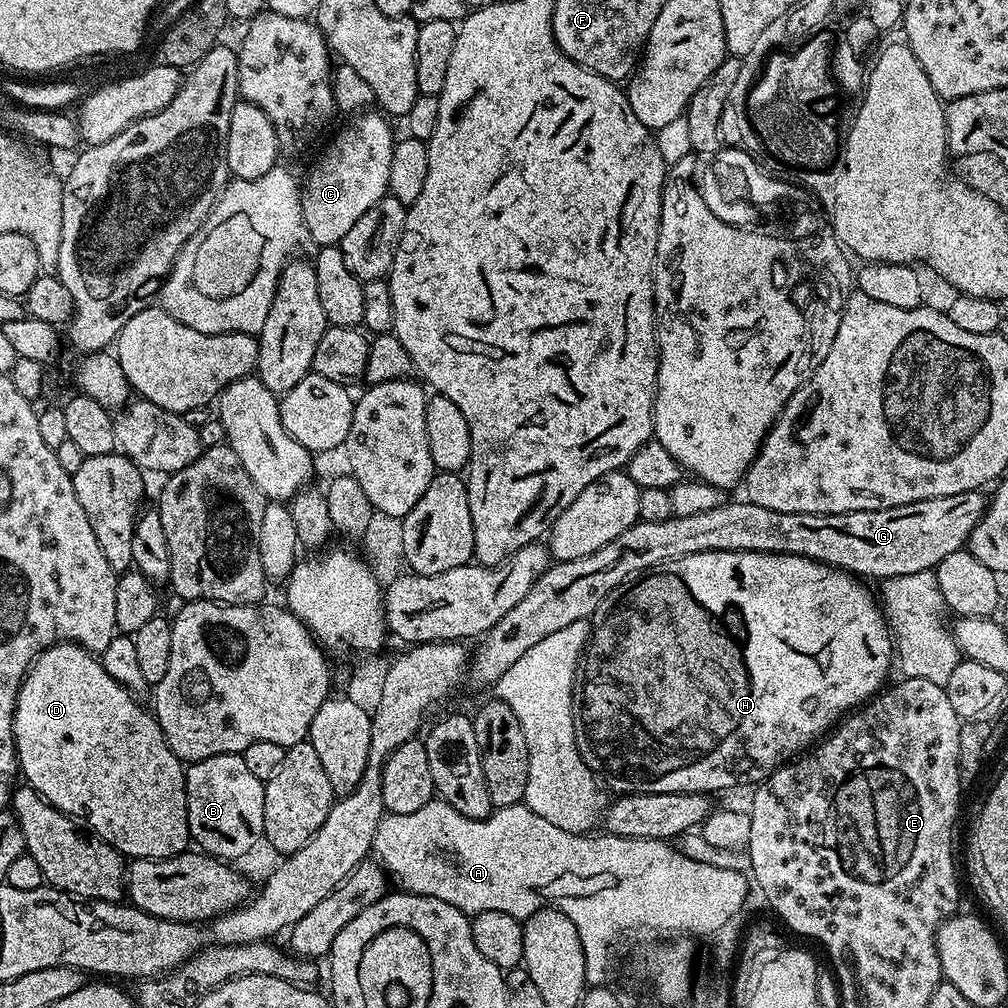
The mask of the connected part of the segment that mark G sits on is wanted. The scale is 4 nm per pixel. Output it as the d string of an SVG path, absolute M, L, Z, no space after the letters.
M977 490L974 492L967 492L966 494L950 494L942 498L926 498L918 502L910 502L906 506L898 506L897 508L887 508L886 510L870 510L869 512L847 512L846 514L826 514L819 516L818 514L782 514L782 510L766 510L766 506L758 506L757 504L750 504L743 499L719 504L714 510L704 510L702 514L690 514L689 516L674 516L669 520L662 522L646 522L640 520L634 526L630 526L626 530L622 530L622 534L618 534L618 538L614 538L614 542L606 542L606 546L602 546L602 550L594 550L594 554L586 554L586 558L574 558L573 560L561 560L553 563L547 568L543 574L538 578L538 582L534 582L534 586L530 588L530 594L526 594L526 598L522 598L522 602L518 602L518 606L514 606L514 610L510 610L510 614L506 614L506 618L499 620L489 632L484 633L480 644L470 656L470 680L476 684L488 684L494 686L498 682L498 678L502 678L502 674L506 674L506 670L510 670L510 666L514 666L514 662L518 662L518 658L522 658L522 654L526 654L526 650L530 650L530 646L535 646L536 643L542 642L542 638L546 638L546 634L554 634L557 630L563 630L566 626L570 626L570 622L578 622L579 620L588 620L596 612L596 608L606 598L608 592L613 592L616 587L624 580L629 580L631 576L638 576L645 572L648 568L656 568L660 564L665 564L671 560L677 560L683 556L690 554L698 554L699 552L777 552L778 554L790 554L791 556L809 556L812 560L817 560L819 564L830 564L833 568L843 568L845 572L855 574L860 578L868 578L864 576L880 576L879 578L887 578L890 576L901 576L902 574L918 574L919 572L926 572L935 569L936 565L942 562L942 558L946 558L946 554L954 554L961 551L967 545L970 534L978 526L978 522L984 516L984 512L988 509L989 497L983 496L983 491Z

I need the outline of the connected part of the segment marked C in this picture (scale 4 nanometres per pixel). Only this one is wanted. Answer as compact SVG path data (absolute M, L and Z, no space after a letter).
M372 111L357 115L353 124L346 125L302 180L302 218L308 231L307 239L313 240L316 246L339 245L346 230L388 192L394 135L387 124L389 121L379 111Z

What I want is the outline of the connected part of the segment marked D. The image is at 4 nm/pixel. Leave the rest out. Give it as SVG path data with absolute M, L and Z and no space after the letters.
M55 644L41 652L31 668L24 674L20 684L20 692L16 695L16 709L12 733L16 743L16 763L19 775L24 775L27 787L36 791L47 804L54 805L59 812L71 816L77 821L85 820L95 835L107 844L111 844L121 856L132 860L165 860L177 856L179 852L187 852L190 848L188 835L188 807L186 806L186 782L184 781L185 765L170 750L166 738L162 734L162 726L156 721L155 715L139 704L137 697L123 688L102 666L102 662L93 653L88 652L80 644Z

